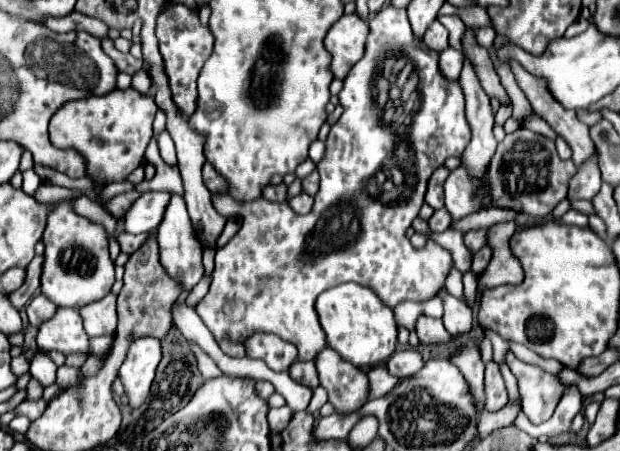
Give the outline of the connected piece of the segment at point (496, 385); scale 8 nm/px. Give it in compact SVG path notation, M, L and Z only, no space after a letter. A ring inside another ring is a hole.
M496 361L486 363L484 383L486 383L486 409L492 409L492 411L502 409L508 401L508 391L500 373L500 365Z

